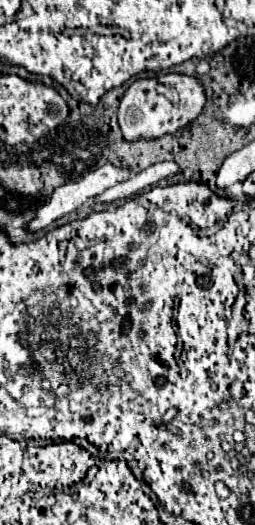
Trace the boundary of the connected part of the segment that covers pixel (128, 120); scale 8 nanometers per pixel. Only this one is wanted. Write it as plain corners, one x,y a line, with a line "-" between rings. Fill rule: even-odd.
170,72
156,78
140,78
140,80
134,80
124,92
120,100
120,110
118,110
118,122
126,140
158,138
164,134
172,134
178,128
190,124
202,112
204,102
206,102
206,90
196,76
-
162,86
168,86
174,90
174,100
166,96

